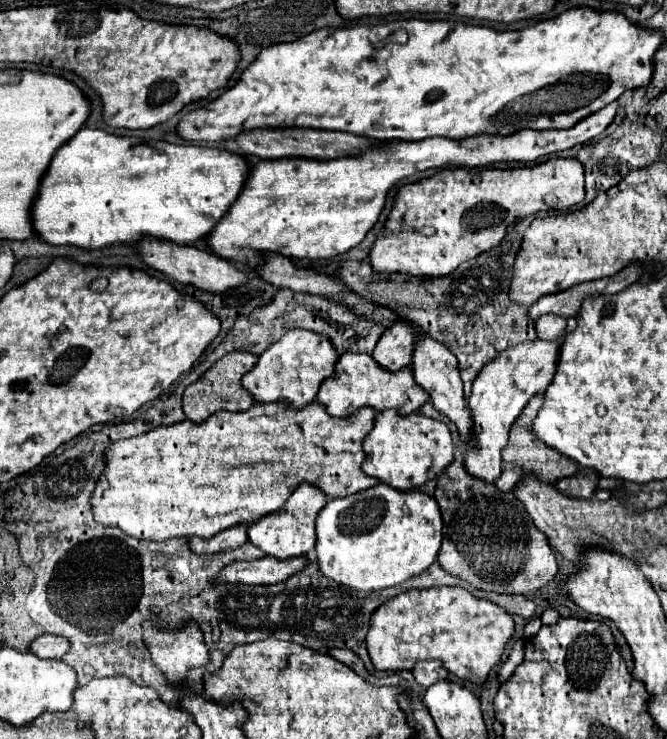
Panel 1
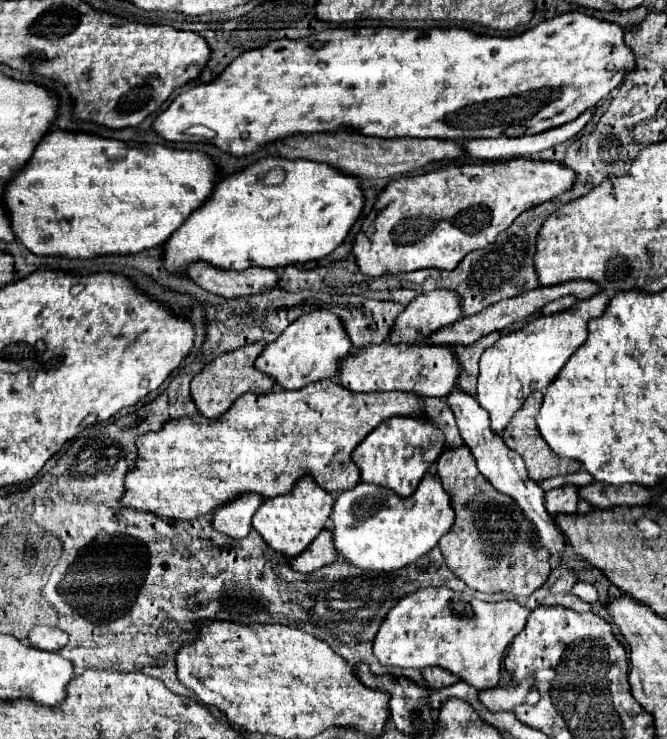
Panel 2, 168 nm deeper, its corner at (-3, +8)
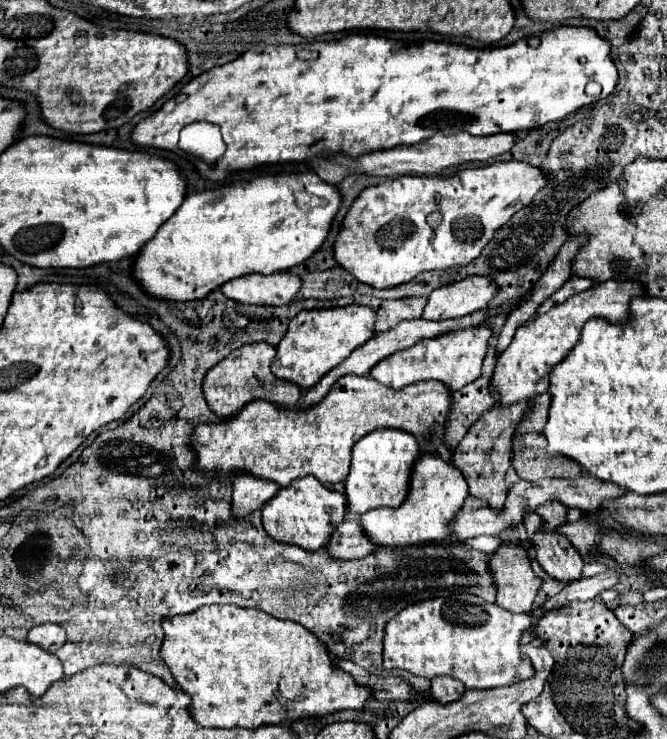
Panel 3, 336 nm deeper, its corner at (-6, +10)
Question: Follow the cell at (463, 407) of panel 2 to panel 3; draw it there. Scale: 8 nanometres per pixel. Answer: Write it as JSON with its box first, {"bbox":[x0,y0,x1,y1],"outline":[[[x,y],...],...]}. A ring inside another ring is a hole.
{"bbox":[523,512,583,586],"outline":[[[527,512],[523,524],[527,528],[529,540],[533,540],[535,544],[537,562],[551,578],[555,578],[563,586],[581,580],[583,560],[565,536],[541,530],[541,518],[535,512]]]}

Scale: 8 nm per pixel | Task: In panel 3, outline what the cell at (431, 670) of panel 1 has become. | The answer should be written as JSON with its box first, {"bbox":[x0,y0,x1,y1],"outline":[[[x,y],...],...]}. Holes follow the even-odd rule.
{"bbox":[431,676,465,704],"outline":[[[439,676],[439,678],[431,680],[431,692],[433,692],[435,702],[451,704],[463,696],[465,688],[459,680],[453,680],[449,676]]]}

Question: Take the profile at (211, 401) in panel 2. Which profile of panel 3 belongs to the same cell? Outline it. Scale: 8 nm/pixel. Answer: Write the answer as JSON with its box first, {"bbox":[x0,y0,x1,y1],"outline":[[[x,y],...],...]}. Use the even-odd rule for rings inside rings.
{"bbox":[203,344,301,418],"outline":[[[249,344],[235,352],[231,352],[227,358],[223,358],[219,364],[215,364],[203,380],[203,394],[209,404],[209,408],[219,418],[231,418],[235,416],[245,404],[253,400],[267,400],[275,404],[277,408],[295,408],[301,398],[301,388],[297,384],[291,384],[287,380],[279,380],[271,372],[271,362],[275,358],[275,346],[269,344]]]}

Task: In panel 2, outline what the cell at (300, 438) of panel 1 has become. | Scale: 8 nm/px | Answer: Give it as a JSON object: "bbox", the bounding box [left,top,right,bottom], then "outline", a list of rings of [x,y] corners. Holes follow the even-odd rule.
{"bbox":[120,380,424,520],"outline":[[[334,380],[314,382],[304,390],[282,390],[268,394],[244,394],[228,412],[210,422],[210,418],[196,414],[168,420],[162,430],[146,432],[136,440],[138,458],[124,478],[124,496],[120,506],[136,512],[152,512],[160,518],[192,520],[214,512],[216,508],[240,498],[240,494],[260,494],[274,498],[288,494],[298,478],[312,476],[326,492],[348,490],[360,482],[360,468],[352,462],[352,450],[384,420],[394,414],[424,414],[422,400],[404,392],[356,394],[348,392]]]}

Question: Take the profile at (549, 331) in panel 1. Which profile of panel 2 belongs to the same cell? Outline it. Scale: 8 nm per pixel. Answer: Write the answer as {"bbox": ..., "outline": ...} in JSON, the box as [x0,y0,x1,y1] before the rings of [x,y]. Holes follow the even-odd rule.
{"bbox":[542,296,576,316],"outline":[[[564,296],[564,298],[560,298],[560,300],[554,300],[554,302],[546,304],[546,306],[542,308],[542,316],[550,316],[550,314],[556,314],[556,312],[568,310],[568,308],[572,308],[574,304],[576,304],[576,298],[574,298],[574,296]]]}

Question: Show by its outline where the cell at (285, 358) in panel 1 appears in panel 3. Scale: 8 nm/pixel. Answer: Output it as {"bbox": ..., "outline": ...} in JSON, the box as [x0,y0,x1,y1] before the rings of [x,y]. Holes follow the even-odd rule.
{"bbox":[271,306,377,390],"outline":[[[343,306],[343,308],[325,308],[325,310],[303,310],[299,312],[283,340],[277,346],[277,356],[271,364],[271,370],[281,380],[295,382],[297,386],[309,390],[315,386],[331,368],[341,364],[357,346],[365,344],[373,334],[377,314],[371,306]]]}

